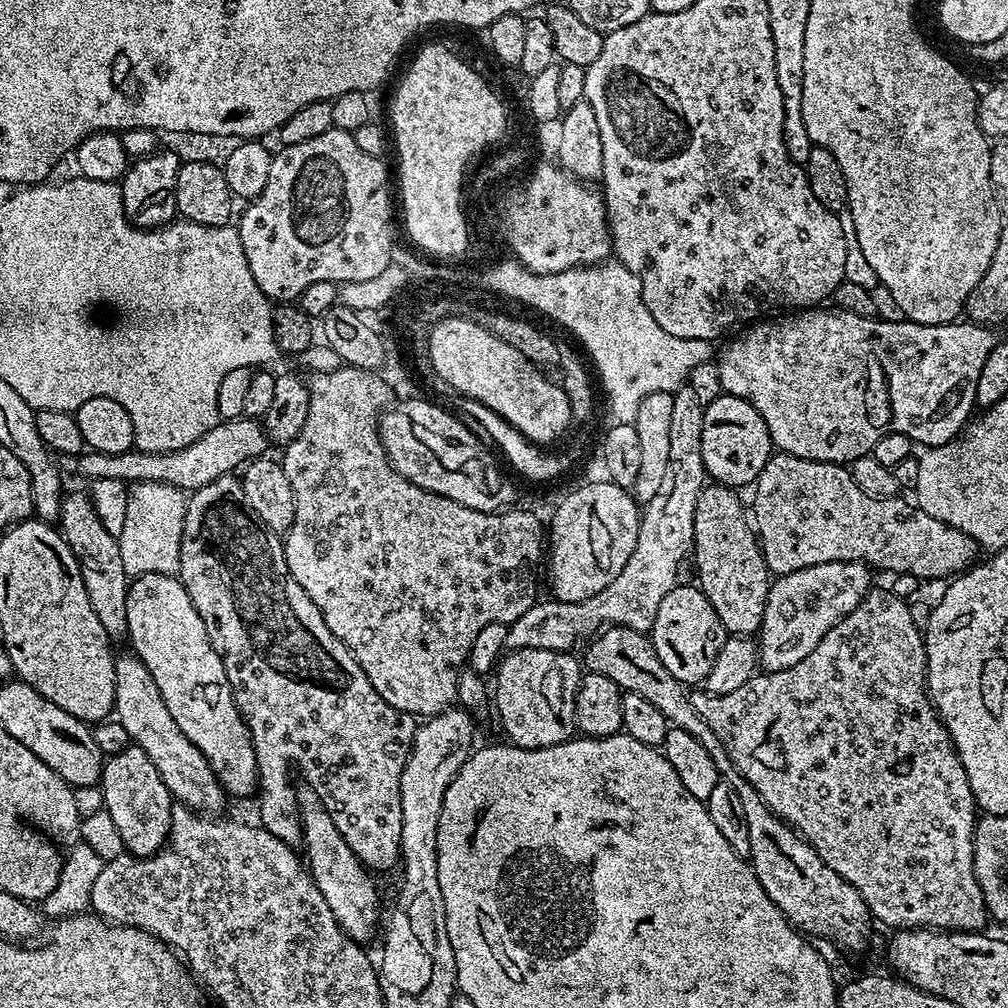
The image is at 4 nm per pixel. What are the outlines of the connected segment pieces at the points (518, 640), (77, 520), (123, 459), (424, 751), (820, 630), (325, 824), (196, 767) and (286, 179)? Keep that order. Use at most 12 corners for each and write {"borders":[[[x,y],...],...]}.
{"borders":[[[672,393],[670,483],[643,505],[622,574],[580,604],[541,599],[504,647],[571,653],[647,633],[692,548],[704,405]],[[87,491],[61,499],[58,527],[109,641],[128,634],[119,539]],[[256,418],[216,424],[182,450],[86,450],[57,467],[86,480],[193,492],[270,448]],[[475,721],[416,729],[400,775],[404,909],[431,960],[446,928],[438,823]],[[869,565],[775,577],[758,633],[764,672],[798,666],[873,587]],[[301,791],[306,867],[352,940],[372,936],[376,888],[317,800]],[[132,650],[114,716],[173,801],[220,814],[226,793]],[[332,127],[272,158],[238,231],[280,300],[392,256],[388,168]]]}

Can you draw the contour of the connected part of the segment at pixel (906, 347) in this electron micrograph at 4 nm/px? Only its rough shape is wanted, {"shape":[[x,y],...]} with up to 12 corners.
{"shape":[[820,306],[720,348],[781,453],[953,443],[997,333]]}

